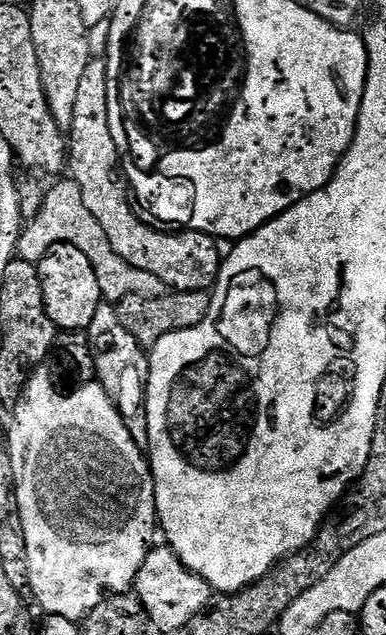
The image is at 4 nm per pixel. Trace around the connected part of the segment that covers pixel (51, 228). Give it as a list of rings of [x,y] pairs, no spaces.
[[[68,177],[57,182],[61,181],[62,183],[57,183],[45,191],[45,200],[41,202],[39,213],[22,226],[16,258],[38,264],[55,245],[75,245],[75,249],[81,250],[87,256],[87,261],[91,261],[91,269],[95,269],[95,277],[99,277],[99,289],[104,302],[116,305],[123,301],[123,297],[150,299],[170,294],[169,287],[163,285],[159,277],[154,277],[152,273],[143,273],[143,269],[135,269],[135,265],[123,261],[123,257],[119,257],[119,253],[111,249],[107,233],[103,233],[99,221],[95,221],[95,216],[88,211],[87,204],[83,201],[83,193],[79,193],[79,185],[75,185],[75,181]]]

